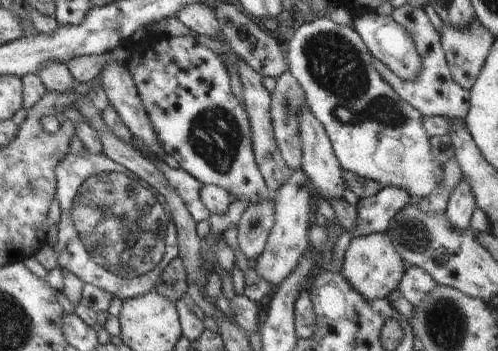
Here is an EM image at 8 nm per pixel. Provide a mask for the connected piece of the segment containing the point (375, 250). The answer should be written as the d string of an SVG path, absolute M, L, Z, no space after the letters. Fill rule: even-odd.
M379 232L352 238L344 254L340 273L366 299L387 299L398 289L404 271L403 260L392 245L392 237L388 237L388 233Z

